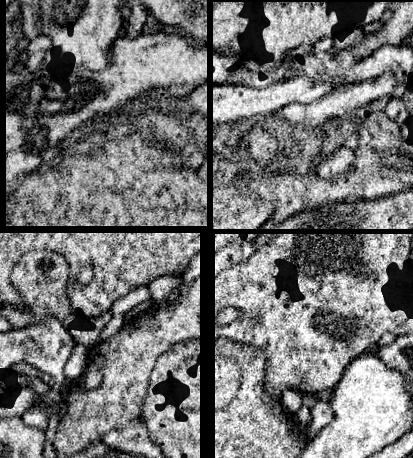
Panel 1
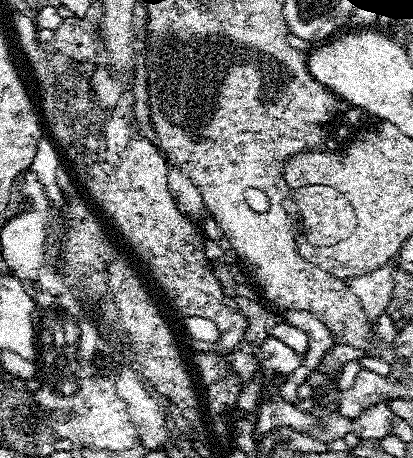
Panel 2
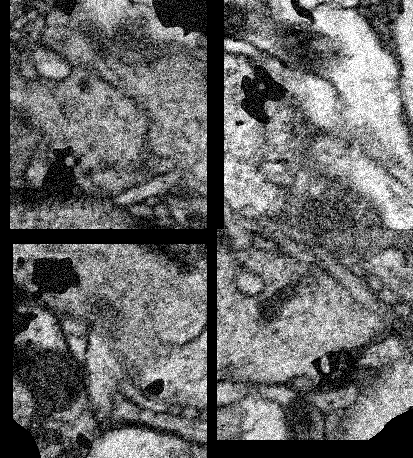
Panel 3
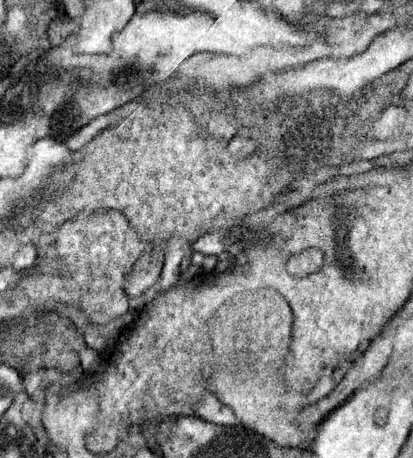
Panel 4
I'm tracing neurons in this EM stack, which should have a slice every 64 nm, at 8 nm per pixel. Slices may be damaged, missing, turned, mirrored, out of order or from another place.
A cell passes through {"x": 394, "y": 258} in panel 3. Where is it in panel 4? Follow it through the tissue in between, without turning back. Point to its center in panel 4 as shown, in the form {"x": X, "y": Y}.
{"x": 392, "y": 121}

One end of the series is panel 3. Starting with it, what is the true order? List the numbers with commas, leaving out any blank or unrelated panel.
3, 4, 1, 2

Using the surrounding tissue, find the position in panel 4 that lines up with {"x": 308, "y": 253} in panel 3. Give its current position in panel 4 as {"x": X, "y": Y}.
{"x": 338, "y": 180}

